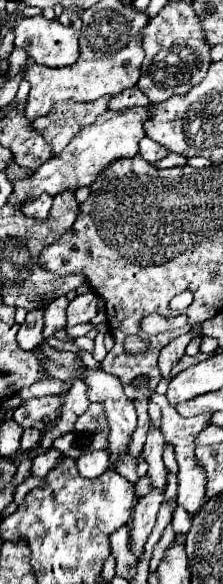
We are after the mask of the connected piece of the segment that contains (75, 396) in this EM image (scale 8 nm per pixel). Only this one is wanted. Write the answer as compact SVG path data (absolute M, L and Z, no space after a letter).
M78 378L62 396L62 408L60 408L60 418L43 435L41 448L48 449L54 440L70 432L74 428L74 422L78 420L80 414L88 410L90 402L86 396L86 384Z

